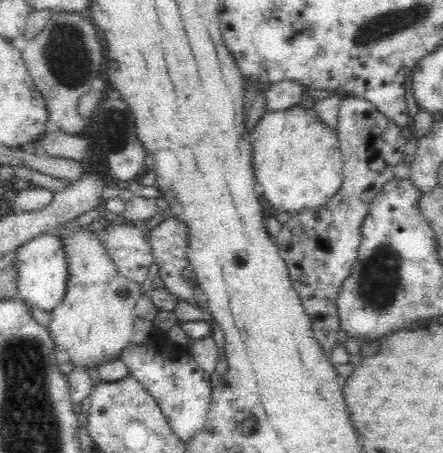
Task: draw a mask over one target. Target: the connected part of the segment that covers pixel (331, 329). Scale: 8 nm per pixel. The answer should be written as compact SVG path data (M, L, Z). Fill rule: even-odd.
M347 96L340 100L338 126L335 129L338 135L338 142L341 148L344 174L341 189L329 200L329 202L316 211L303 209L297 213L292 213L286 223L282 224L274 243L279 248L281 259L287 265L292 287L300 296L305 312L309 315L312 331L315 340L321 345L324 353L329 355L331 349L339 344L337 334L340 327L335 299L342 287L343 281L349 276L351 267L358 256L361 240L361 225L368 210L377 194L381 192L389 180L395 178L394 168L397 164L404 162L403 152L405 152L406 140L401 136L402 128L396 126L387 116L377 110L374 103L369 100Z

